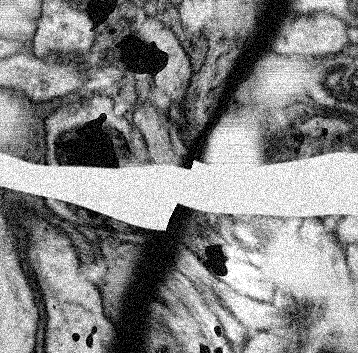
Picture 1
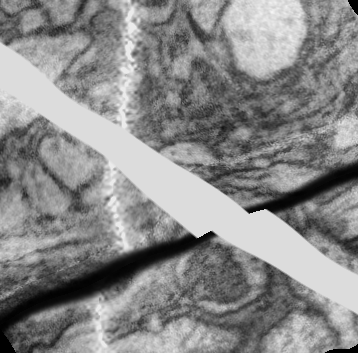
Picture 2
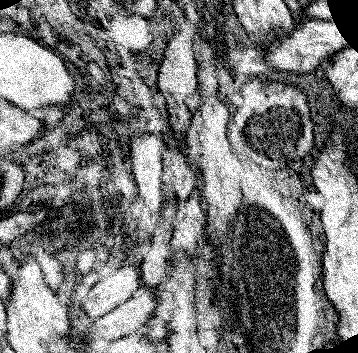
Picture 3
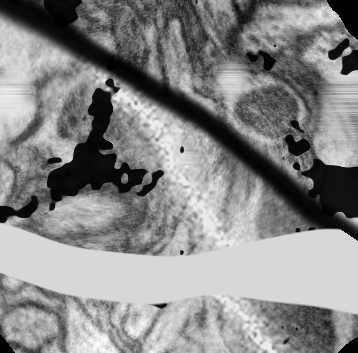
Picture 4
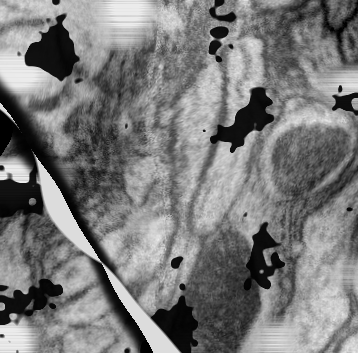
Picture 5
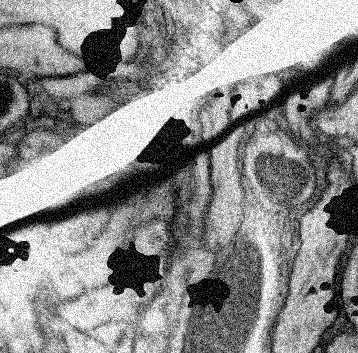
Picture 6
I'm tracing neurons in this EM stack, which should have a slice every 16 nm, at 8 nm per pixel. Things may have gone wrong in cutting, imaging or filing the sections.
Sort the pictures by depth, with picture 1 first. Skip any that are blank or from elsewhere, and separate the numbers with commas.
1, 3, 2, 4, 5, 6

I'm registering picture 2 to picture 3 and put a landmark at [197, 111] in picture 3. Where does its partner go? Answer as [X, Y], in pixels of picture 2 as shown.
[257, 193]

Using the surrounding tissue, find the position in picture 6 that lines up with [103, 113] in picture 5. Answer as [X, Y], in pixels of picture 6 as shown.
[147, 82]

